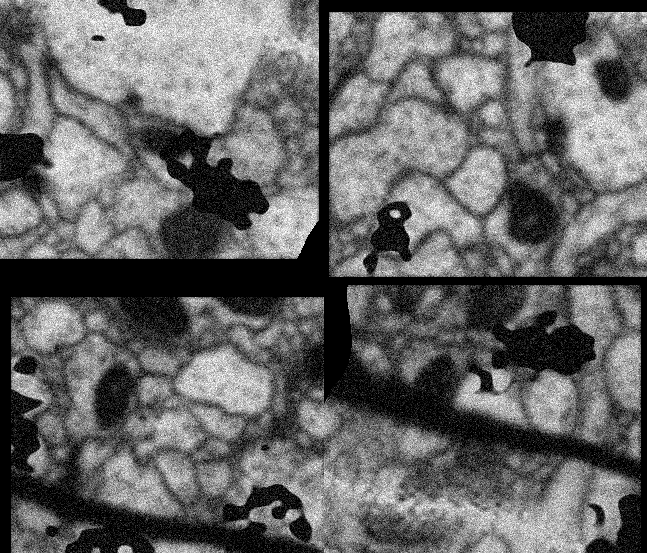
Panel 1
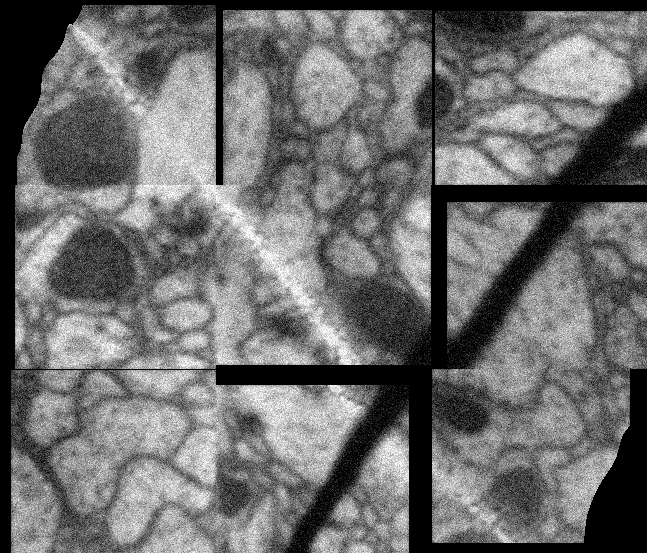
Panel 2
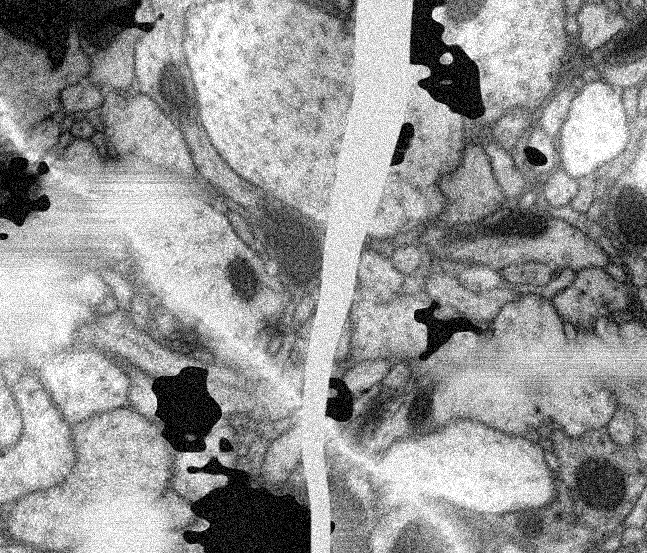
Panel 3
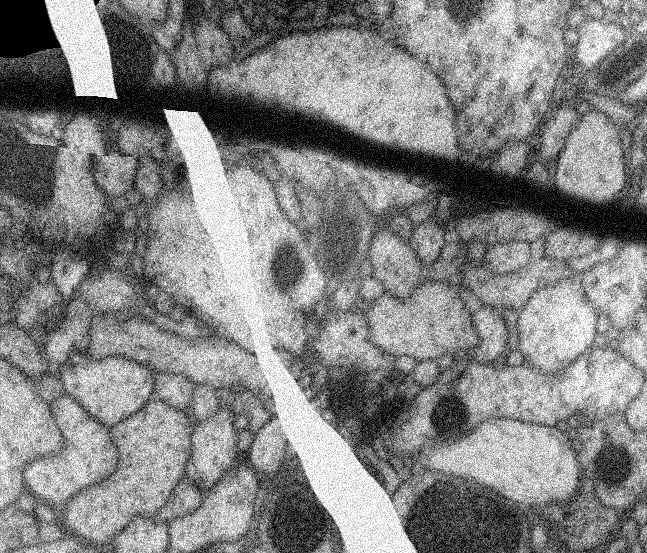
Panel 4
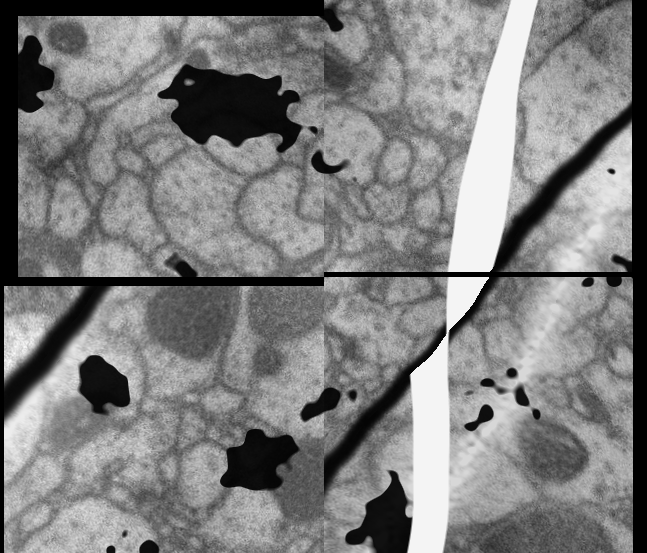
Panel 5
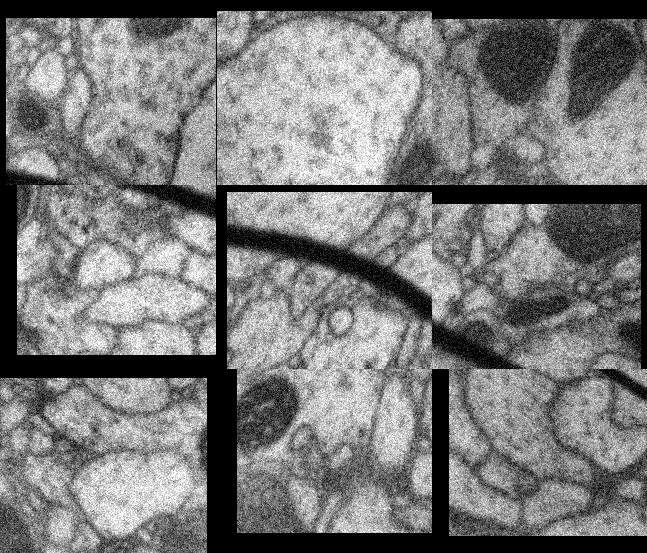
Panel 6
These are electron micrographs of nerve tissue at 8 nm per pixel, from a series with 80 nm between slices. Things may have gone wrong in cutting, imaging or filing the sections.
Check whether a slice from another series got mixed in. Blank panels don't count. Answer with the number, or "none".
none

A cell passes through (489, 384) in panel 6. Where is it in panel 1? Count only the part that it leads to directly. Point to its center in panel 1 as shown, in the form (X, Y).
(359, 168)

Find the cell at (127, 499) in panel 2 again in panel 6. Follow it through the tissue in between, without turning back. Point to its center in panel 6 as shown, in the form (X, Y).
(581, 422)

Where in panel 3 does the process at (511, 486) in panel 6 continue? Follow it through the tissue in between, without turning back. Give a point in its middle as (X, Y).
(175, 512)

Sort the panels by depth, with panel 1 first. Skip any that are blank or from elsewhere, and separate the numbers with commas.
1, 2, 3, 4, 5, 6

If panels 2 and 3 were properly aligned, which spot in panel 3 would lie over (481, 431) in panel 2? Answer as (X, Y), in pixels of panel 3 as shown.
(157, 55)

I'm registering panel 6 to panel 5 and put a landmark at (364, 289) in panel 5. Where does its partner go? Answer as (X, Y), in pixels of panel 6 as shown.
(58, 269)

